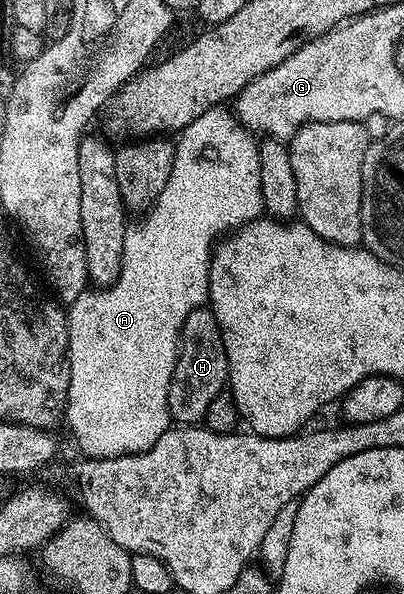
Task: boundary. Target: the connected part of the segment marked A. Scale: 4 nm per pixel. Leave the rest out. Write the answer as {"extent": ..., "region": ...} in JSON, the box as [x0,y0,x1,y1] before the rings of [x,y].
{"extent":[66,106,265,460],"region":[[[217,106],[204,112],[194,122],[190,122],[179,133],[172,153],[172,169],[170,178],[162,190],[156,203],[148,209],[143,217],[144,225],[132,224],[124,235],[124,257],[118,278],[103,290],[85,290],[83,294],[67,305],[68,318],[68,365],[70,366],[70,386],[68,387],[68,407],[66,409],[66,424],[72,427],[72,436],[78,447],[88,458],[105,460],[111,456],[133,456],[135,452],[145,452],[162,438],[162,434],[170,427],[168,414],[168,387],[174,374],[176,353],[180,350],[180,328],[186,322],[190,310],[201,307],[208,298],[208,267],[212,261],[214,245],[222,234],[231,233],[251,220],[257,219],[265,211],[262,198],[262,166],[260,165],[260,149],[247,128],[236,119],[231,111],[223,112],[223,107]]]}

